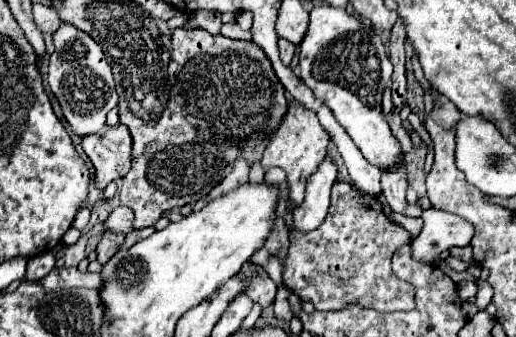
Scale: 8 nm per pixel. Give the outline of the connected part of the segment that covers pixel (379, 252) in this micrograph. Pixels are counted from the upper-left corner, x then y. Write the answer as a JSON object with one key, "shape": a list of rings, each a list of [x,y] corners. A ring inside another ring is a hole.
{"shape":[[[271,168],[264,180],[279,189],[276,212],[290,232],[283,282],[291,292],[311,302],[317,310],[339,310],[351,302],[379,312],[415,308],[411,284],[397,280],[391,272],[393,254],[411,242],[411,234],[383,214],[379,198],[359,192],[349,182],[337,182],[331,192],[331,206],[325,222],[311,232],[301,232],[293,228],[293,214],[287,210],[286,173],[281,168]]]}

